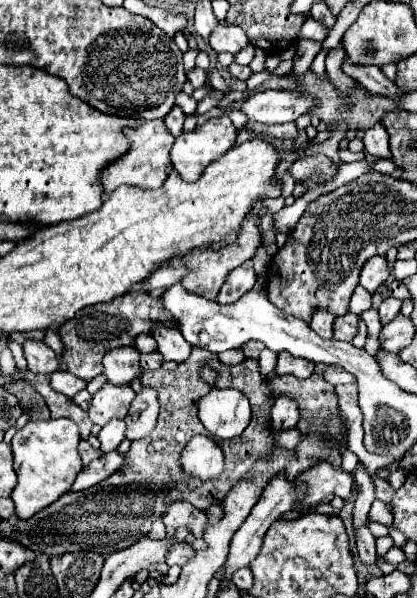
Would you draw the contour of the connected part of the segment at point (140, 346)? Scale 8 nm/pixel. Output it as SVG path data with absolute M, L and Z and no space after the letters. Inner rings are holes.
M141 336L141 338L137 340L135 348L137 348L141 354L155 352L155 350L157 350L157 342L155 342L155 338L151 338L151 336Z

